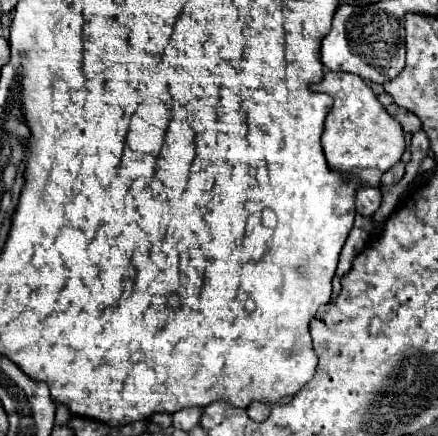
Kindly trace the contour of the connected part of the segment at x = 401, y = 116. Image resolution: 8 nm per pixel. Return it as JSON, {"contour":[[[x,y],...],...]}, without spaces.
{"contour":[[[382,93],[378,99],[380,99],[380,103],[386,107],[386,111],[388,111],[388,113],[402,125],[404,131],[408,131],[408,133],[416,133],[416,131],[422,127],[420,119],[418,119],[416,115],[412,115],[410,111],[398,107],[398,105],[392,101],[392,97],[390,97],[388,93]]]}

